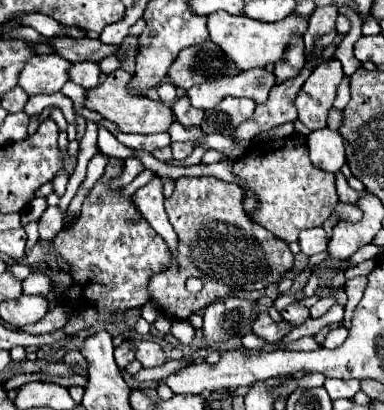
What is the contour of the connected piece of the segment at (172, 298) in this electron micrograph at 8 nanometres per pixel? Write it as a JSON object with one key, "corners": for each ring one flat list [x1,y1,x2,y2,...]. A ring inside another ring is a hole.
{"corners":[[215,176,179,178,175,182,175,192,165,200,165,210,179,236,179,254,171,258,165,272,155,274,149,282,151,300,159,302,169,318,187,320,191,314,201,312,235,290,263,290,279,282,293,268,289,246,253,222,245,214,241,200,243,190,237,184,223,182],[181,260,187,260,187,266,183,266],[189,276,203,280,201,292,187,292,185,280]]}

